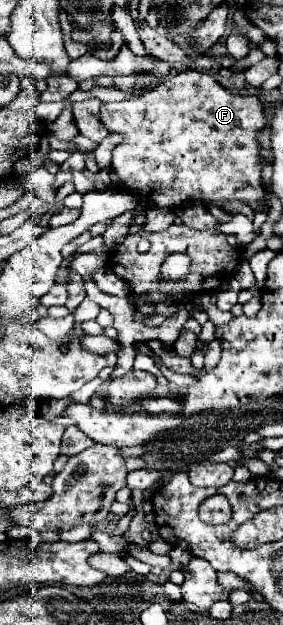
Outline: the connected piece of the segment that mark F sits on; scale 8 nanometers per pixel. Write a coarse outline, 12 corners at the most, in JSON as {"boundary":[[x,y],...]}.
{"boundary":[[185,70],[101,106],[139,200],[265,206],[267,102]]}

